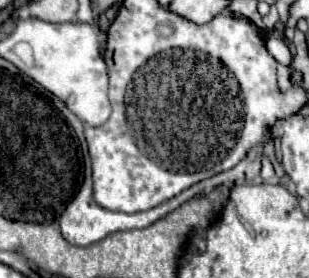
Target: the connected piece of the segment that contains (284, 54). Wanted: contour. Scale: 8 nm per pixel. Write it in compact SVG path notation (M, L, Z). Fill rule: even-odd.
M267 38L267 50L269 50L269 54L279 62L279 64L291 64L293 62L293 56L291 56L291 52L289 52L289 46L283 42L283 40L279 40L279 38Z

